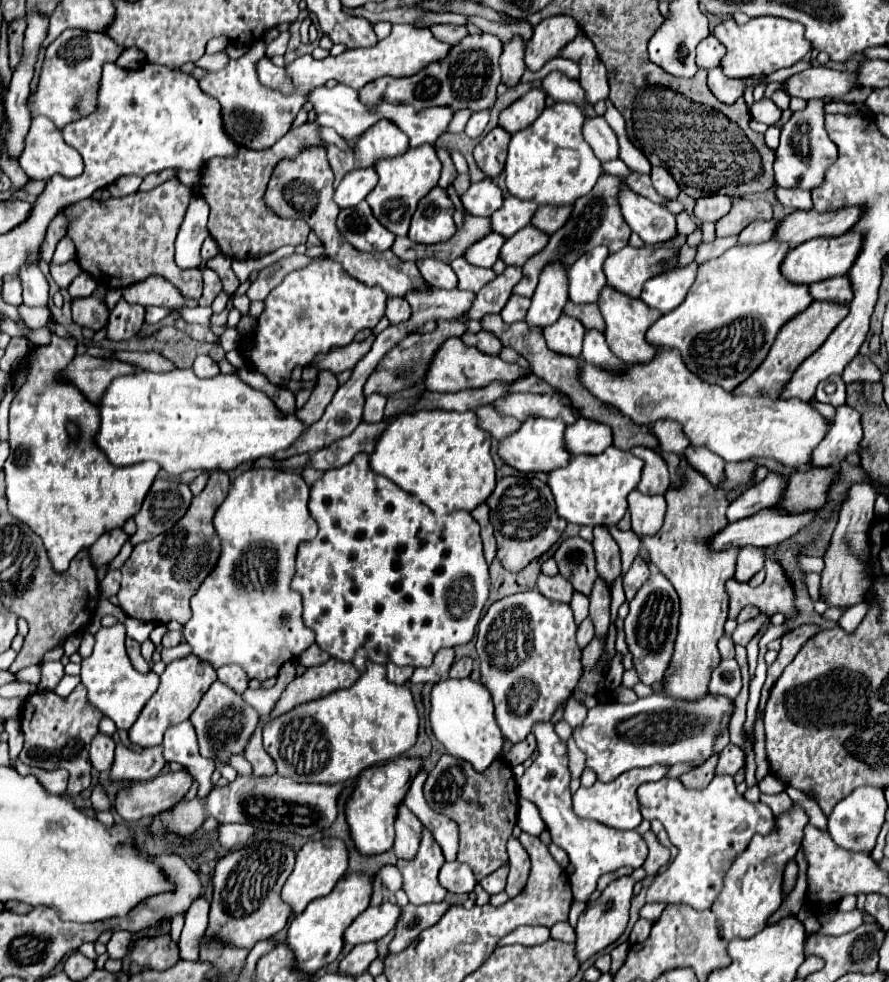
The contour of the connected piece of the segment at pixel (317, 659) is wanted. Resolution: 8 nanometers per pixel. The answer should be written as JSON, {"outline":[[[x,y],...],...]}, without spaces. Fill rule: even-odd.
{"outline":[[[313,644],[313,646],[309,646],[309,650],[305,650],[305,654],[301,654],[301,658],[299,658],[297,662],[309,668],[309,666],[325,664],[329,658],[331,658],[331,656],[329,656],[325,650],[321,650],[317,644]]]}

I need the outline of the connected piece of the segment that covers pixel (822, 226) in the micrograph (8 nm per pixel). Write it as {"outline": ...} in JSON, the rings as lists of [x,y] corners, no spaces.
{"outline":[[[843,208],[829,214],[819,214],[815,210],[811,212],[797,210],[777,222],[773,238],[777,242],[789,244],[789,248],[795,248],[801,242],[807,242],[813,238],[841,236],[857,222],[859,214],[861,212],[857,208]]]}

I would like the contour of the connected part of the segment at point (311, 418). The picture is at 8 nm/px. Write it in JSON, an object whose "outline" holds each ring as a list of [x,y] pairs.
{"outline":[[[319,372],[317,386],[311,392],[311,398],[307,400],[307,404],[297,410],[297,416],[305,418],[305,422],[313,422],[315,424],[323,416],[323,412],[325,412],[327,404],[331,402],[331,398],[333,398],[337,388],[339,388],[339,384],[337,384],[337,378],[335,378],[333,372]]]}

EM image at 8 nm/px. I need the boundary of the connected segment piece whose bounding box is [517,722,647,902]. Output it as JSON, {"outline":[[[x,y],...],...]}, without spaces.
{"outline":[[[535,722],[533,734],[537,738],[539,756],[525,770],[525,774],[517,780],[519,796],[537,804],[541,818],[545,820],[547,830],[551,832],[553,842],[569,854],[569,860],[575,866],[575,872],[571,878],[573,898],[587,902],[601,874],[619,870],[621,866],[639,868],[647,858],[647,846],[645,846],[645,840],[641,840],[641,836],[635,830],[631,832],[629,830],[627,832],[611,830],[605,824],[577,818],[571,810],[571,792],[569,792],[571,776],[567,768],[567,744],[555,734],[551,722]]]}

